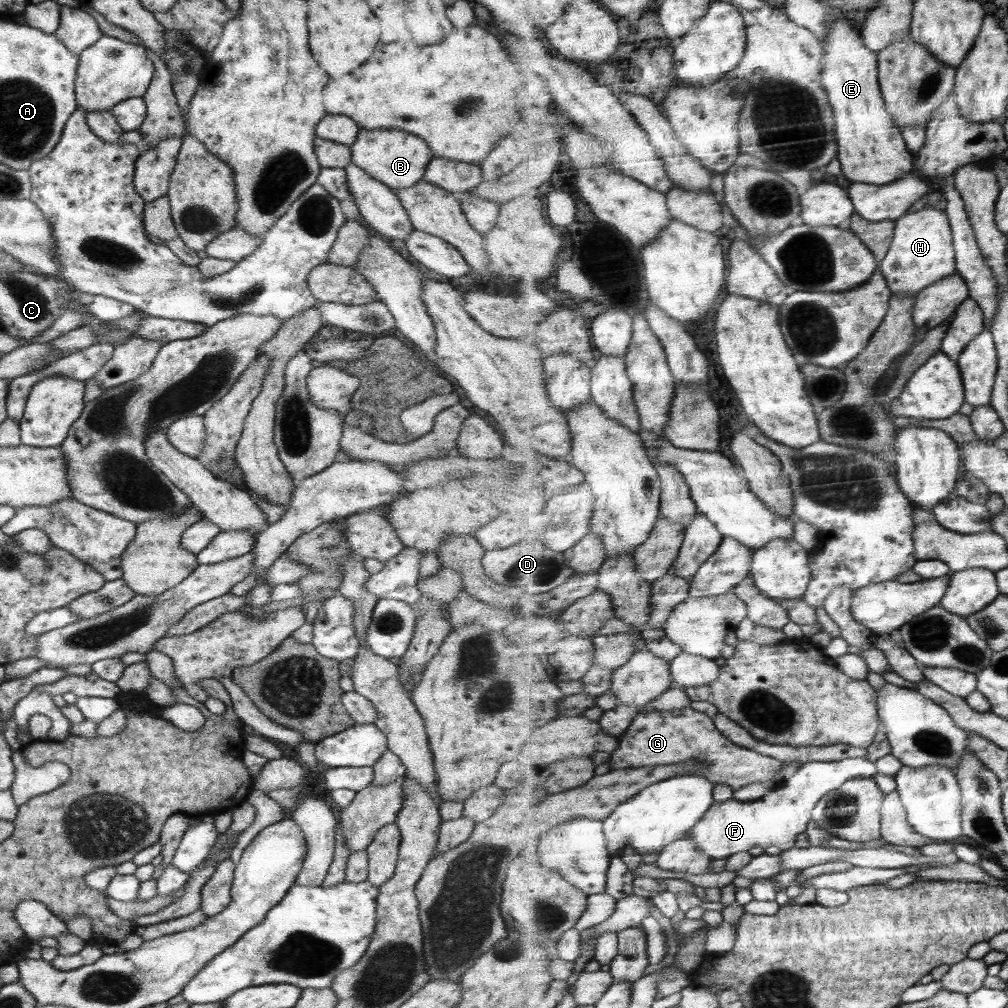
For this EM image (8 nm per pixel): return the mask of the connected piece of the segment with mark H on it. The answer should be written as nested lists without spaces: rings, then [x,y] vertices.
[[[930,205],[899,218],[893,245],[881,264],[881,271],[889,279],[895,294],[916,296],[928,286],[958,273],[954,241],[953,225],[945,210],[937,210]]]

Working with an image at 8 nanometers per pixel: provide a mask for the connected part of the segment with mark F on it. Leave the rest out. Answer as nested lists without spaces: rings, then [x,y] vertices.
[[[868,757],[847,758],[846,760],[834,762],[807,762],[803,767],[782,787],[774,789],[757,801],[731,801],[715,803],[709,814],[689,834],[696,840],[700,850],[708,856],[716,859],[730,858],[739,853],[746,853],[754,847],[771,848],[780,846],[784,850],[798,848],[798,838],[801,834],[808,832],[809,825],[814,821],[813,812],[821,798],[827,794],[841,789],[853,778],[874,777],[879,773],[877,763],[871,762]]]

